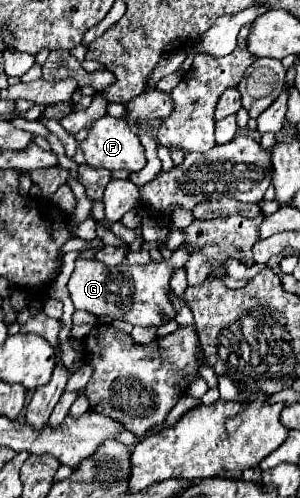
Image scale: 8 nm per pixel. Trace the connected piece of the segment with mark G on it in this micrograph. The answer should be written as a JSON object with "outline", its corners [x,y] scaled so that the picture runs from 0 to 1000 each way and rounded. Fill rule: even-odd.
{"outline":[[[613,496],[587,500],[560,524],[500,524],[493,532],[407,528],[400,536],[353,536],[320,520],[260,520],[253,540],[227,564],[227,588],[253,620],[293,624],[307,633],[367,633],[380,641],[413,641],[473,657],[533,657],[540,649],[587,637],[587,620],[560,596],[573,588],[567,556],[620,524],[627,504],[613,504]]]}

